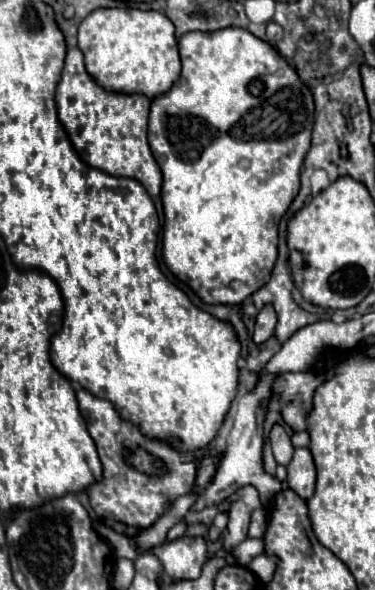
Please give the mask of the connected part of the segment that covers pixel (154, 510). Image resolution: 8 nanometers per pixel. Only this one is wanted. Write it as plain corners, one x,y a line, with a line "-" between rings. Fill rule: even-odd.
79,388
77,402
79,402
79,410
87,422
87,430
97,446
97,454
99,454
99,460
103,466
101,480
93,482
87,488
91,508
95,510
97,518
105,526
113,526
113,530
119,534
135,536
137,532
155,524
167,512
169,504
175,502
179,496
183,496
193,486
197,468
191,466
191,458
185,458
177,448
171,448
167,444
167,440
159,440
159,438
151,438
151,436
143,434
141,428
137,424
133,424
131,420
125,420
109,400
97,398
91,392
-
123,446
143,446
143,448
151,450
155,456
161,456
169,468
169,474
141,476
137,470
133,470
133,468
129,468
129,464
125,464
125,460
121,456

